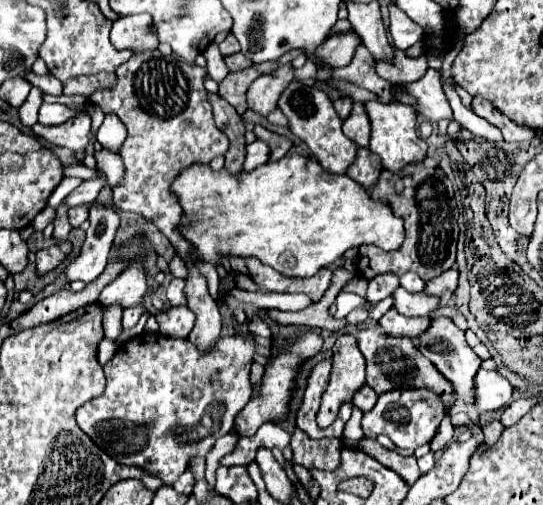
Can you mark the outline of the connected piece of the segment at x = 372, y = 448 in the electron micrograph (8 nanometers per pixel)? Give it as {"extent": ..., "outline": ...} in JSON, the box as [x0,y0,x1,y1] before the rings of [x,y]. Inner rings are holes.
{"extent":[362,439,421,487],"outline":[[[364,439],[362,449],[372,455],[376,461],[384,463],[388,469],[392,469],[411,487],[421,476],[417,459],[413,456],[401,456],[394,450],[384,449],[376,439]]]}

